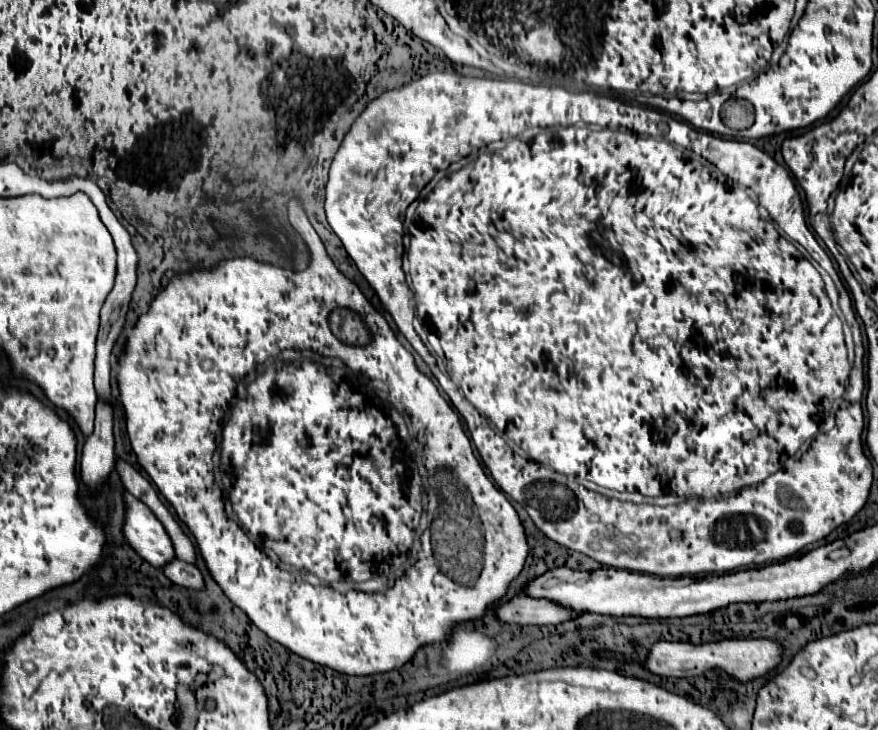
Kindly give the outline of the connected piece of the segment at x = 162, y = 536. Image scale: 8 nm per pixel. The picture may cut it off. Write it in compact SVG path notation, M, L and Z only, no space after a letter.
M123 492L125 518L123 518L123 536L125 542L151 566L161 568L171 560L173 546L163 528L163 524L151 514L151 510L139 502L129 492Z

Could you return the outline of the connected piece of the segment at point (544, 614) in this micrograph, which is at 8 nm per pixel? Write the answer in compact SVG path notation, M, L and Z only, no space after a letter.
M517 596L511 602L505 602L497 608L497 616L503 622L513 624L537 624L537 626L549 626L549 624L563 624L569 620L577 620L585 612L577 612L573 608L565 608L555 600L549 598L529 598L529 596Z

